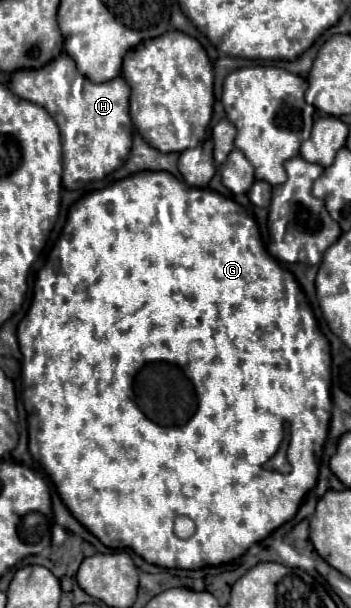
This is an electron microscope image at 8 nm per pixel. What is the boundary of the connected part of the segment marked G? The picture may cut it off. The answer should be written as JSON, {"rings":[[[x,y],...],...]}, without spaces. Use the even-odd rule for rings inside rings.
{"rings":[[[137,172],[105,190],[94,191],[77,200],[53,250],[51,262],[37,274],[33,302],[19,322],[17,340],[23,355],[22,396],[27,414],[29,452],[49,474],[69,512],[109,548],[131,548],[149,564],[163,568],[199,570],[203,566],[219,566],[239,558],[251,544],[267,538],[275,528],[291,520],[303,496],[317,484],[319,456],[331,420],[329,342],[321,334],[293,274],[265,250],[255,218],[249,216],[241,204],[215,190],[191,188],[169,172]],[[281,420],[291,424],[289,462],[293,470],[289,474],[277,474],[263,468],[263,462],[279,448]],[[179,514],[189,516],[197,526],[197,532],[187,540],[177,538],[173,532],[173,520]]]}

